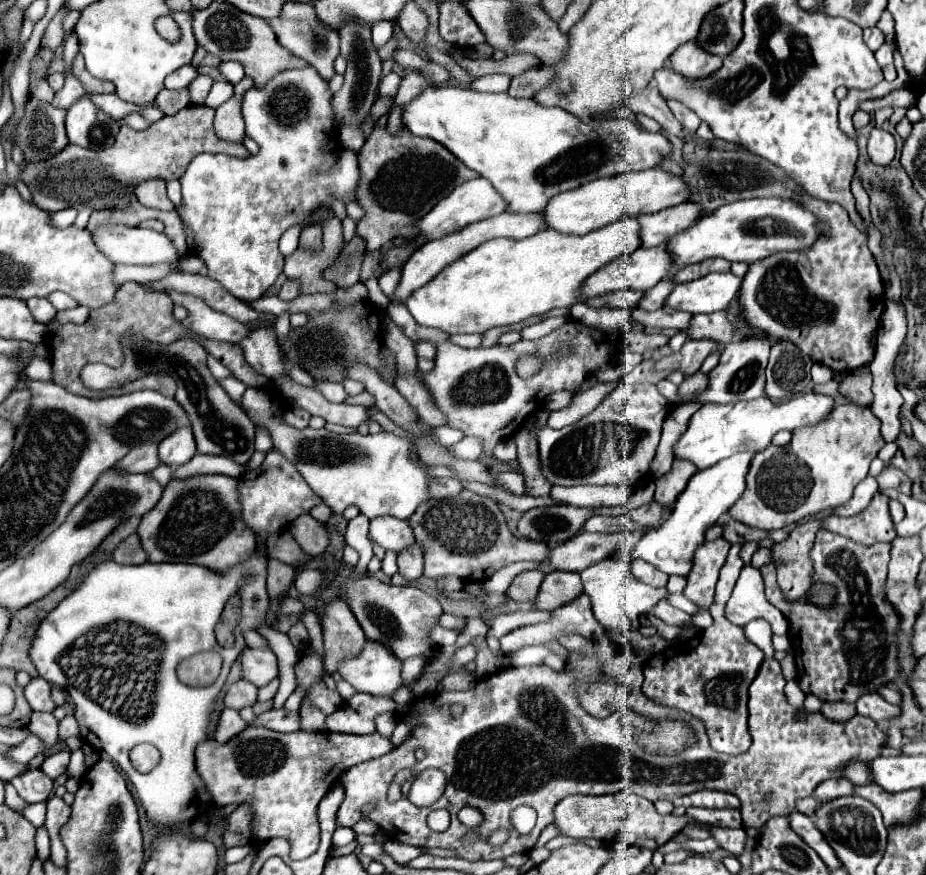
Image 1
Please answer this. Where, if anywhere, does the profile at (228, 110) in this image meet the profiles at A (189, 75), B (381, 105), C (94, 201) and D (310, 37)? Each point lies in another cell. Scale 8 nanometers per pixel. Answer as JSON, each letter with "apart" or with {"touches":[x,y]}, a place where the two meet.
{"A":"apart","B":"apart","C":{"touches":[218,136]},"D":"apart"}

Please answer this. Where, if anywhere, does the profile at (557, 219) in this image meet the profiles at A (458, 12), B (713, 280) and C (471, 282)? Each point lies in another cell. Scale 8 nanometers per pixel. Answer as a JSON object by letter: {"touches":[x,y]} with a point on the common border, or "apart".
{"A":"apart","B":"apart","C":{"touches":[590,230]}}

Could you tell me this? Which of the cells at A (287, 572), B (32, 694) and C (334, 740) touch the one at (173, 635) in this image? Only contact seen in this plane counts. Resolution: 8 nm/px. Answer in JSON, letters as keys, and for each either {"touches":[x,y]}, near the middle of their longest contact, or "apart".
{"A":{"touches":[266,578]},"B":{"touches":[45,680]},"C":{"touches":[194,759]}}

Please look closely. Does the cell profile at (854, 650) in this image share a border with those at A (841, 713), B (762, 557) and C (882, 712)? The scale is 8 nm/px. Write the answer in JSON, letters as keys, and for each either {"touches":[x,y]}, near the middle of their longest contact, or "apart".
{"A":{"touches":[837,702]},"B":{"touches":[767,564]},"C":{"touches":[862,694]}}

